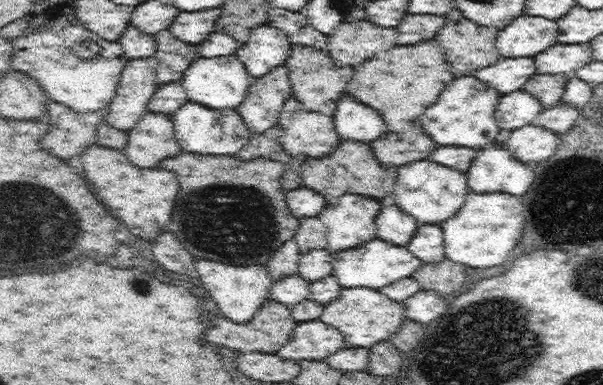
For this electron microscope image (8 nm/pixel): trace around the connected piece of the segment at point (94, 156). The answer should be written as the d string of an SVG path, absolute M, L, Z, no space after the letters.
M98 144L86 147L86 153L80 155L88 179L94 183L96 195L114 217L120 217L126 227L132 231L132 237L148 239L154 243L168 227L170 215L174 211L176 195L180 191L178 175L174 171L160 171L159 167L136 167L123 150L100 147Z

